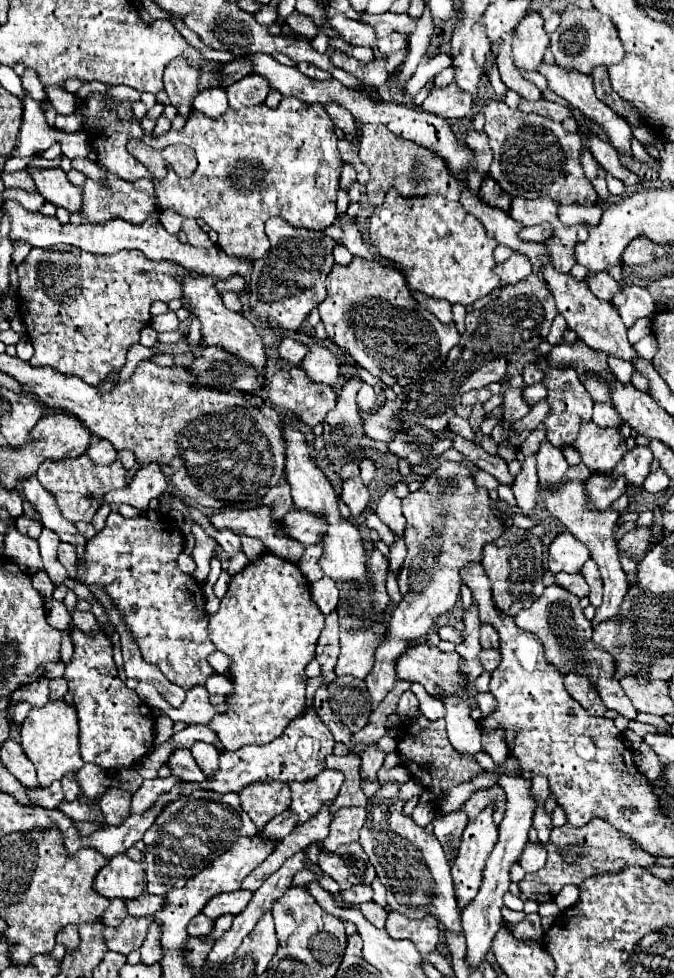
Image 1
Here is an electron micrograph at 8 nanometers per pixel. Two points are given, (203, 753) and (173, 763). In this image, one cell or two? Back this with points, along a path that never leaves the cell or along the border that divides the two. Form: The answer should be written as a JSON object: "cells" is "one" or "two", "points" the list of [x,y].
{"cells":"two","points":[[190,749],[198,768],[207,777]]}

